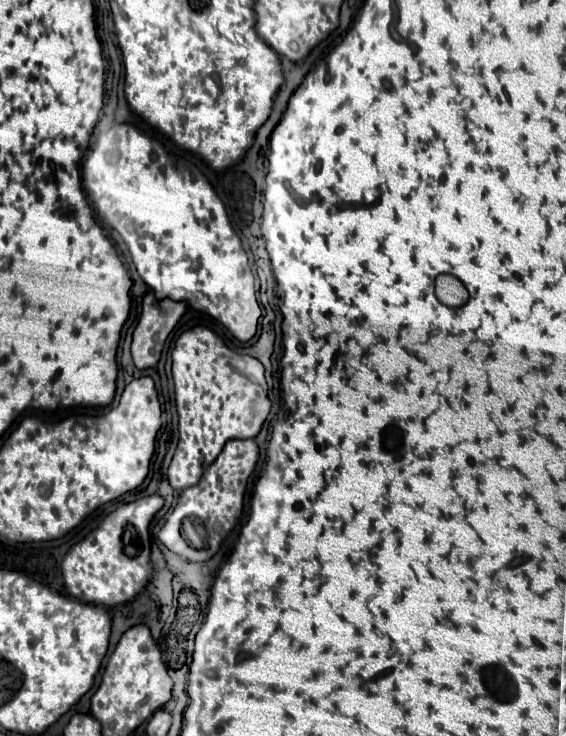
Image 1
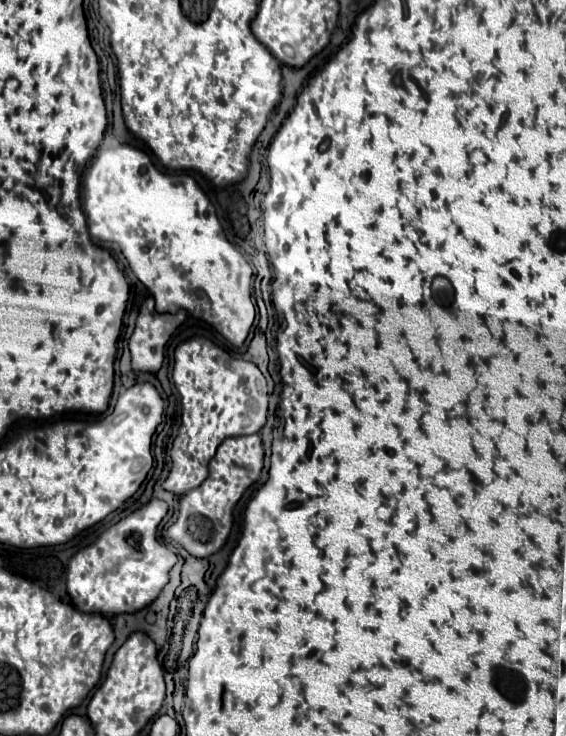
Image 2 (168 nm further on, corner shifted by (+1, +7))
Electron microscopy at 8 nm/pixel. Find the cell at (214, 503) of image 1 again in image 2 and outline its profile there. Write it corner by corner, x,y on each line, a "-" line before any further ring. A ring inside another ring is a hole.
257,433
225,439
211,461
209,479
179,499
179,517
169,527
167,537
179,543
193,557
209,557
217,553
229,537
233,523
233,507
237,505
245,489
259,479
261,469
263,469
263,447
261,437

